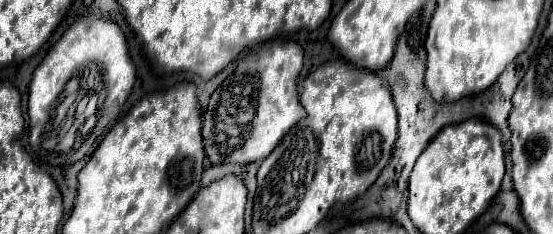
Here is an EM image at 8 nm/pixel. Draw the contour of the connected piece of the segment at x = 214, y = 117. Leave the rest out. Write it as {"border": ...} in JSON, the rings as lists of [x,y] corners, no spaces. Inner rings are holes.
{"border":[[[268,42],[236,60],[234,72],[212,94],[202,128],[204,152],[212,164],[250,164],[264,160],[284,134],[304,118],[298,102],[302,48],[296,42]]]}

